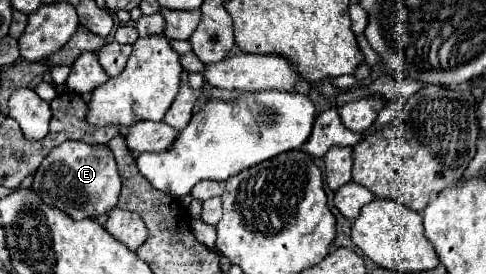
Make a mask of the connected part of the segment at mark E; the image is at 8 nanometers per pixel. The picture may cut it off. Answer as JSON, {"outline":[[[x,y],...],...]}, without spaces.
{"outline":[[[67,140],[55,146],[33,178],[33,190],[51,206],[63,210],[73,220],[99,218],[117,206],[121,192],[121,178],[115,168],[115,158],[107,144],[85,144],[79,140]]]}

